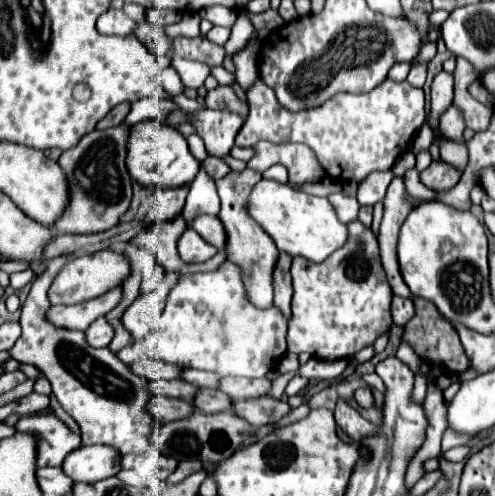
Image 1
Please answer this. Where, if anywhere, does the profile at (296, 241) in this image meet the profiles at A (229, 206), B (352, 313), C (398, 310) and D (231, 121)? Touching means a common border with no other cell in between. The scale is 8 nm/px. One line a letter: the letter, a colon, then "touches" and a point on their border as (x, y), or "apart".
A: touches (258, 221)
B: touches (330, 255)
C: apart
D: apart

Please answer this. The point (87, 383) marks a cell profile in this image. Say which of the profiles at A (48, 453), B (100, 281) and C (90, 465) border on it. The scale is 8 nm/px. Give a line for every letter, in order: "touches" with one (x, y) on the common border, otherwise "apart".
A: touches (80, 438)
B: touches (54, 279)
C: touches (104, 444)

